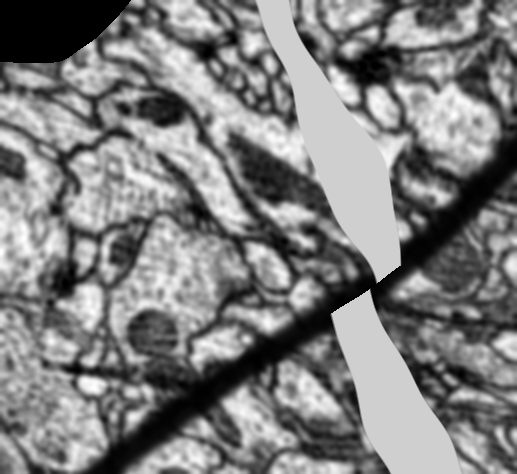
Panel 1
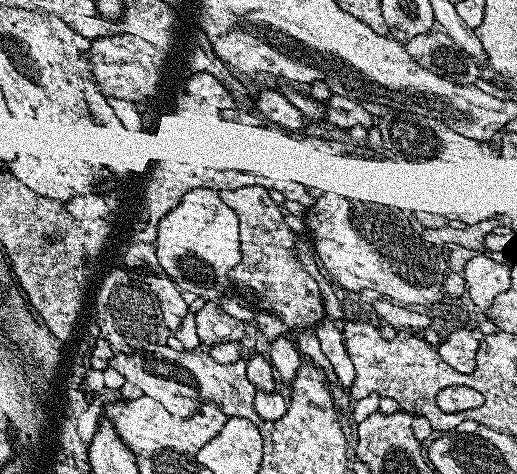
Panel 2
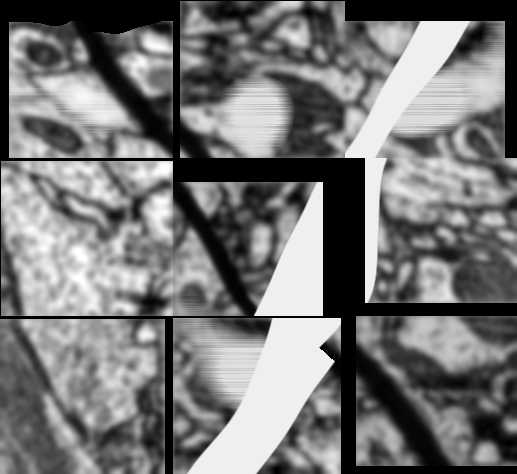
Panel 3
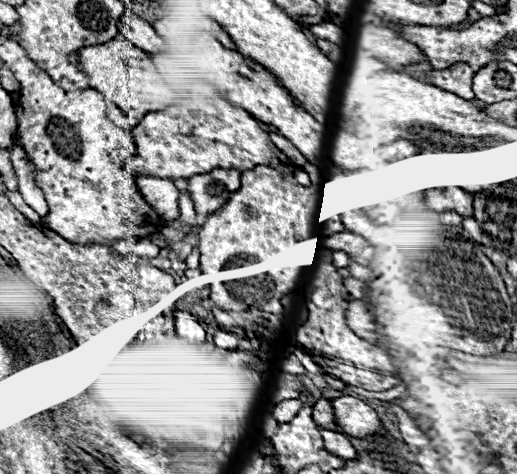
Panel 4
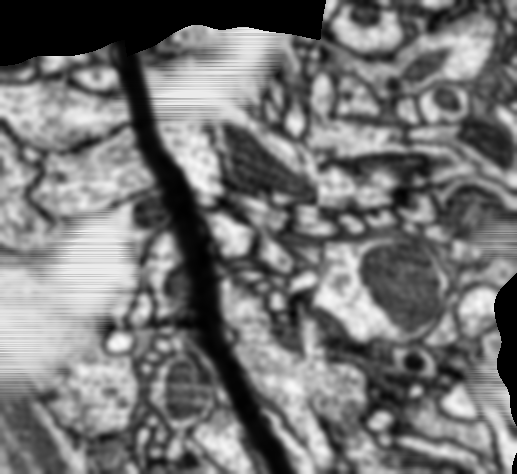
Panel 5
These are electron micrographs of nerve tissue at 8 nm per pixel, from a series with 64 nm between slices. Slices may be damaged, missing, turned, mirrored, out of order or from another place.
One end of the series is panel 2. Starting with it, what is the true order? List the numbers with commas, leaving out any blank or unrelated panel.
2, 4, 1, 5, 3

